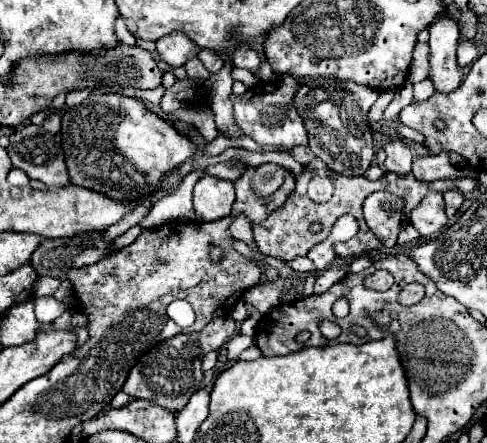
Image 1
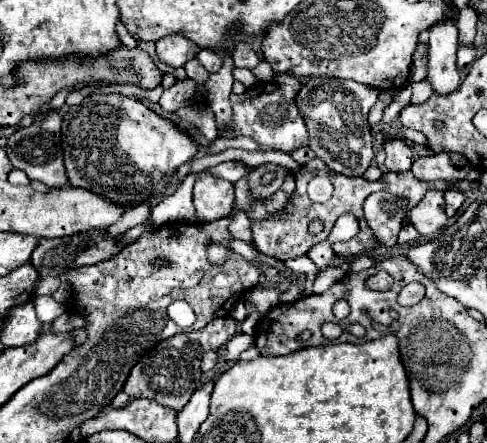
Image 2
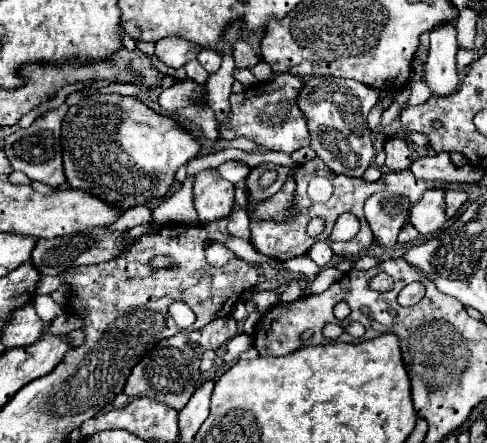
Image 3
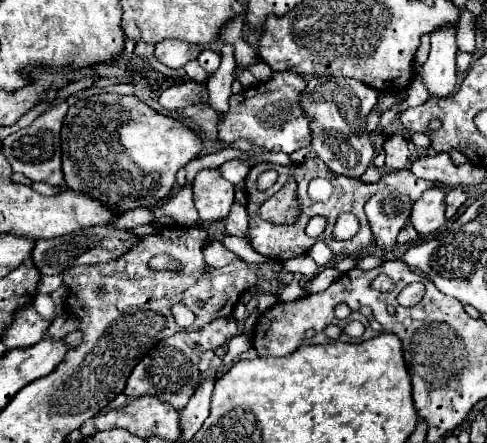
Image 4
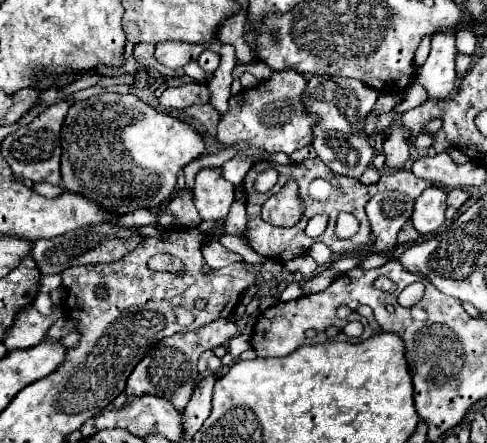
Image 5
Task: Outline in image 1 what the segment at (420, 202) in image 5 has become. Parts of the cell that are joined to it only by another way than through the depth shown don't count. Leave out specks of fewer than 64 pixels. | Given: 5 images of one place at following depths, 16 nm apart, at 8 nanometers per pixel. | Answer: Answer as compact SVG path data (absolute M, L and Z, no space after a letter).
M428 192L426 198L412 210L410 214L412 226L420 232L420 236L430 238L432 234L440 232L448 218L444 214L444 200L440 192Z

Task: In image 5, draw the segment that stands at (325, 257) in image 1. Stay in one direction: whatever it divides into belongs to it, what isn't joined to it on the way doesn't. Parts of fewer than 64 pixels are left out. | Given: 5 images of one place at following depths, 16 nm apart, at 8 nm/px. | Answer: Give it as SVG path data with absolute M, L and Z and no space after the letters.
M316 242L312 248L310 248L310 256L316 260L316 264L324 266L328 262L332 262L332 250L324 244L324 242Z

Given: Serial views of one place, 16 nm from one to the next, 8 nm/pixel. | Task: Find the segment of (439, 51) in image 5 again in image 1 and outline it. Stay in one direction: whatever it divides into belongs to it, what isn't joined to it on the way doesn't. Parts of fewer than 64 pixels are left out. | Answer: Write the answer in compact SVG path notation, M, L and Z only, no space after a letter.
M444 12L430 26L430 78L438 92L452 92L462 82L462 70L456 62L458 24Z

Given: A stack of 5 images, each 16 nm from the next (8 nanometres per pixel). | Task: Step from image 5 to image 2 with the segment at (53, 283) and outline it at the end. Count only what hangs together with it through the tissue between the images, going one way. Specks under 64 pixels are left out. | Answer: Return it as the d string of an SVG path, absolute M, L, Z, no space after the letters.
M44 276L36 282L36 288L34 288L34 294L36 296L44 296L44 294L54 294L56 288L60 286L60 278L52 278L52 276Z

